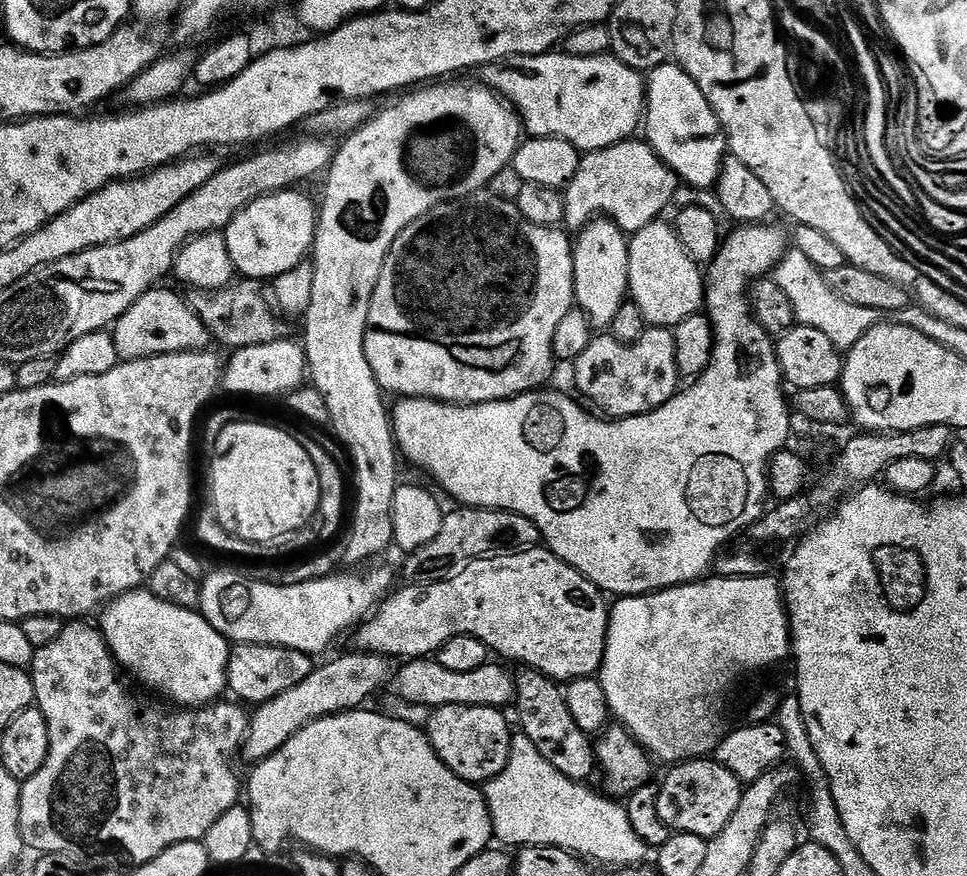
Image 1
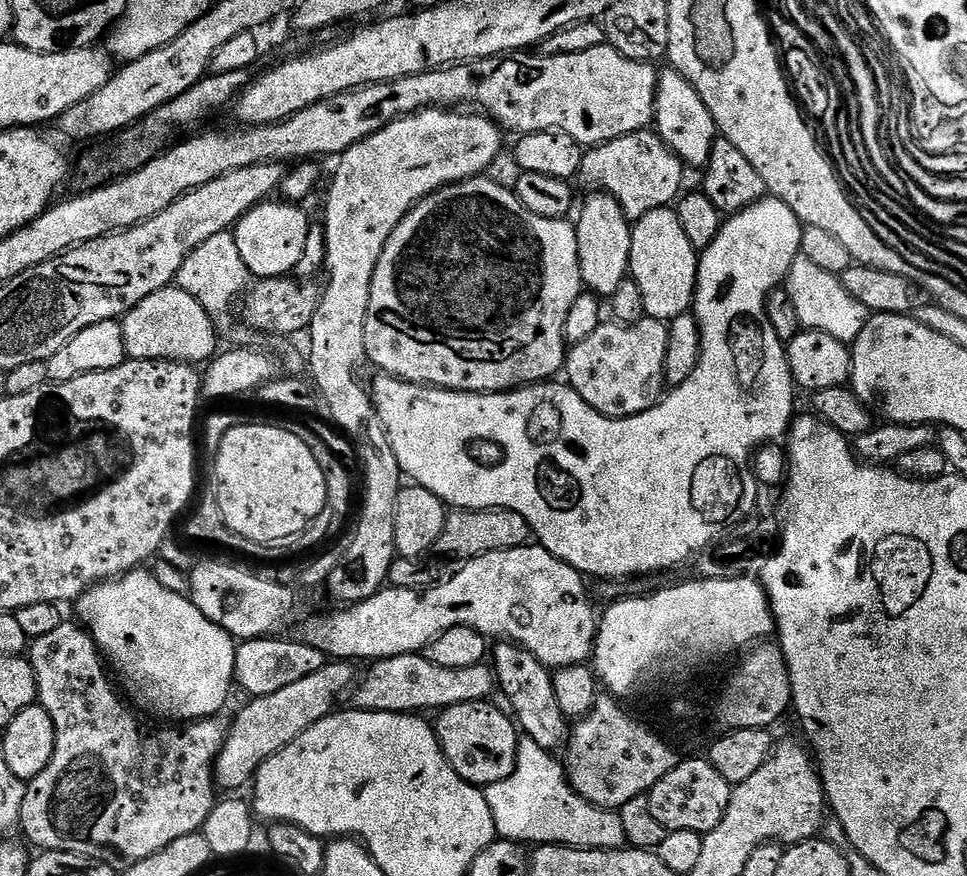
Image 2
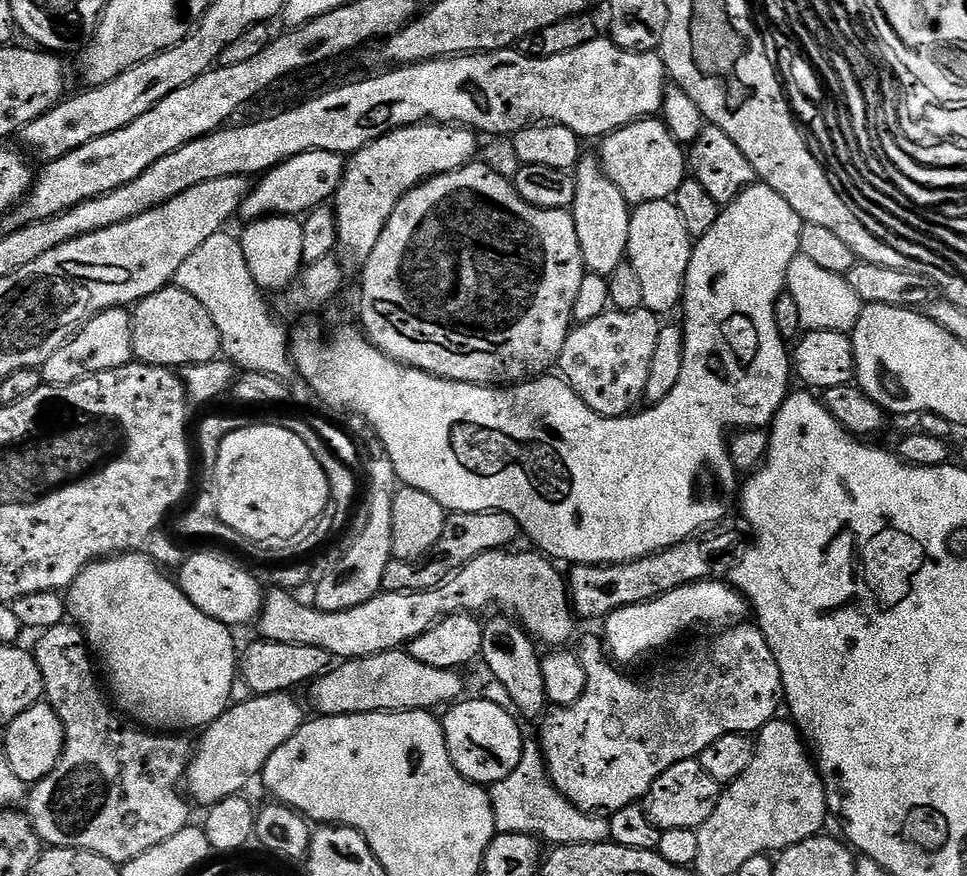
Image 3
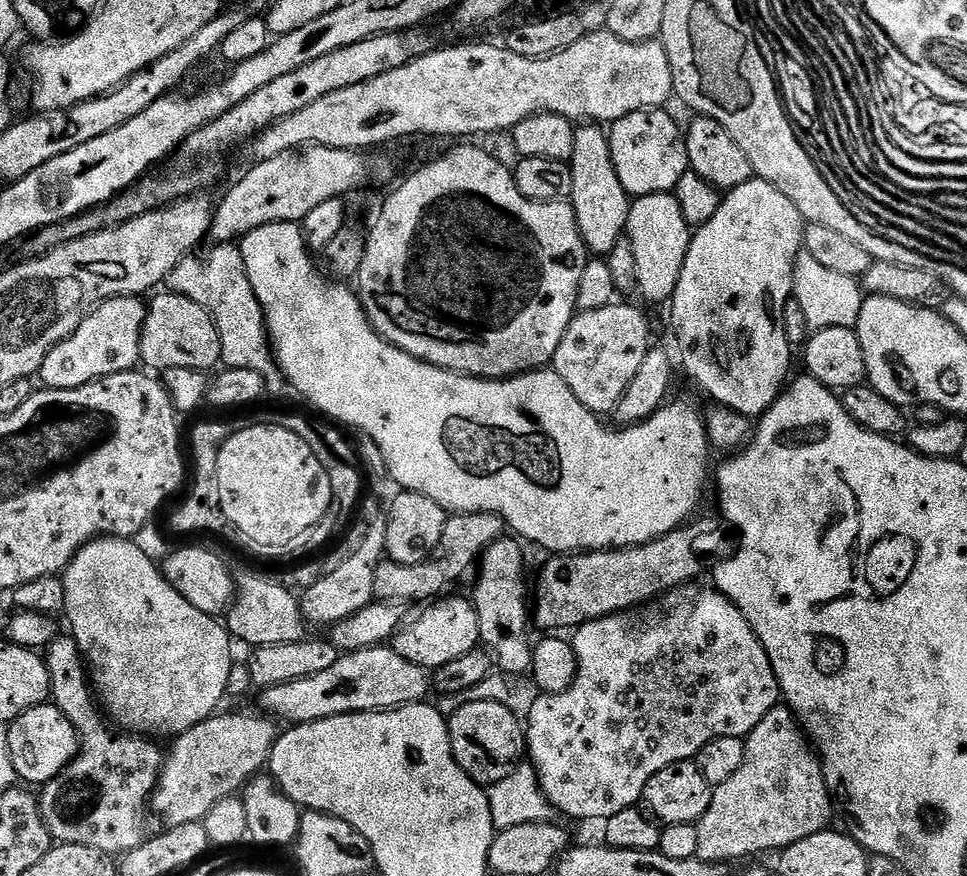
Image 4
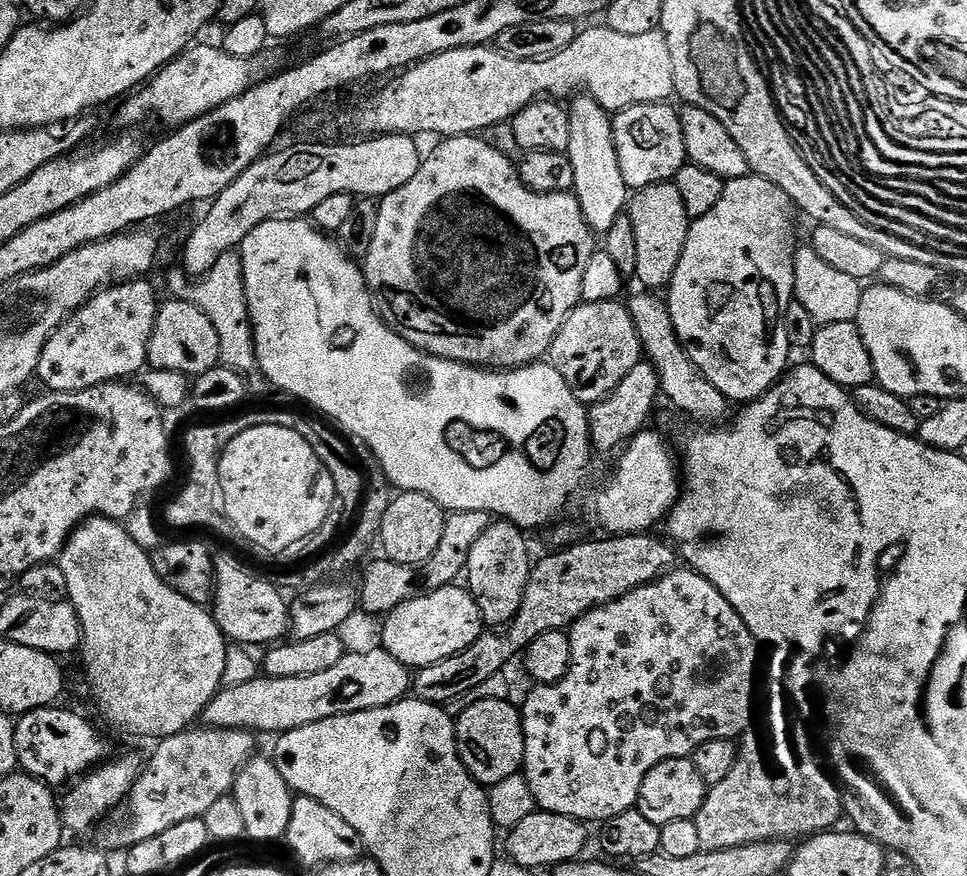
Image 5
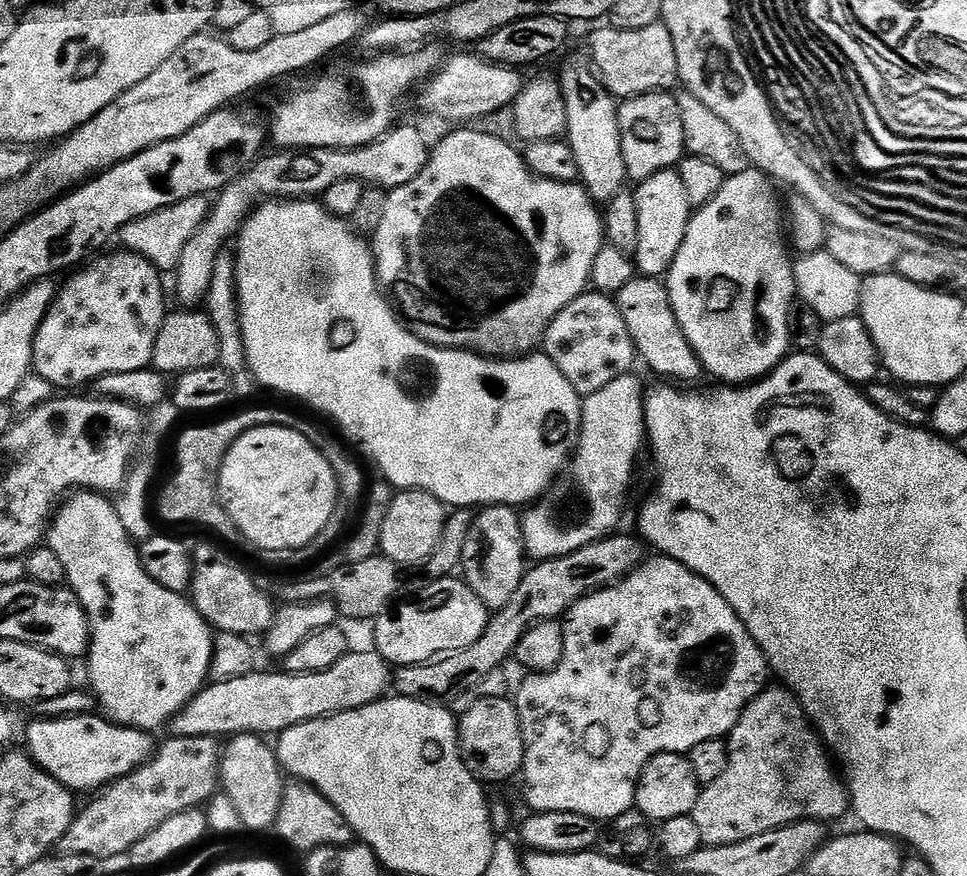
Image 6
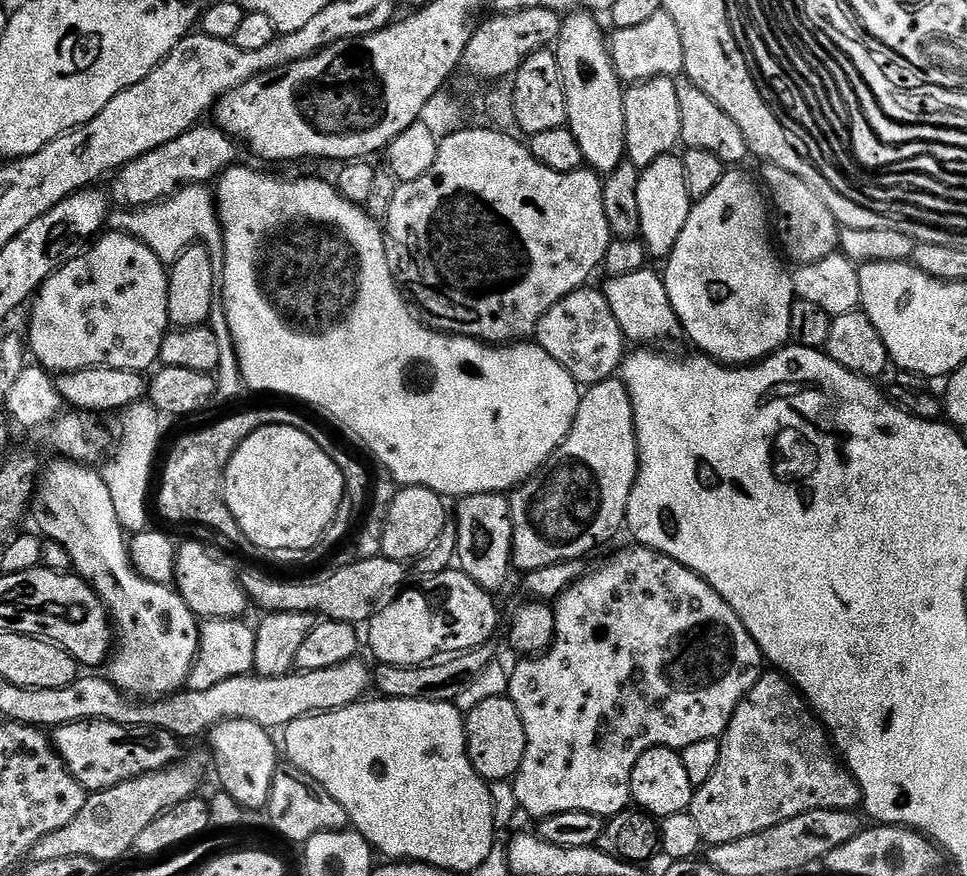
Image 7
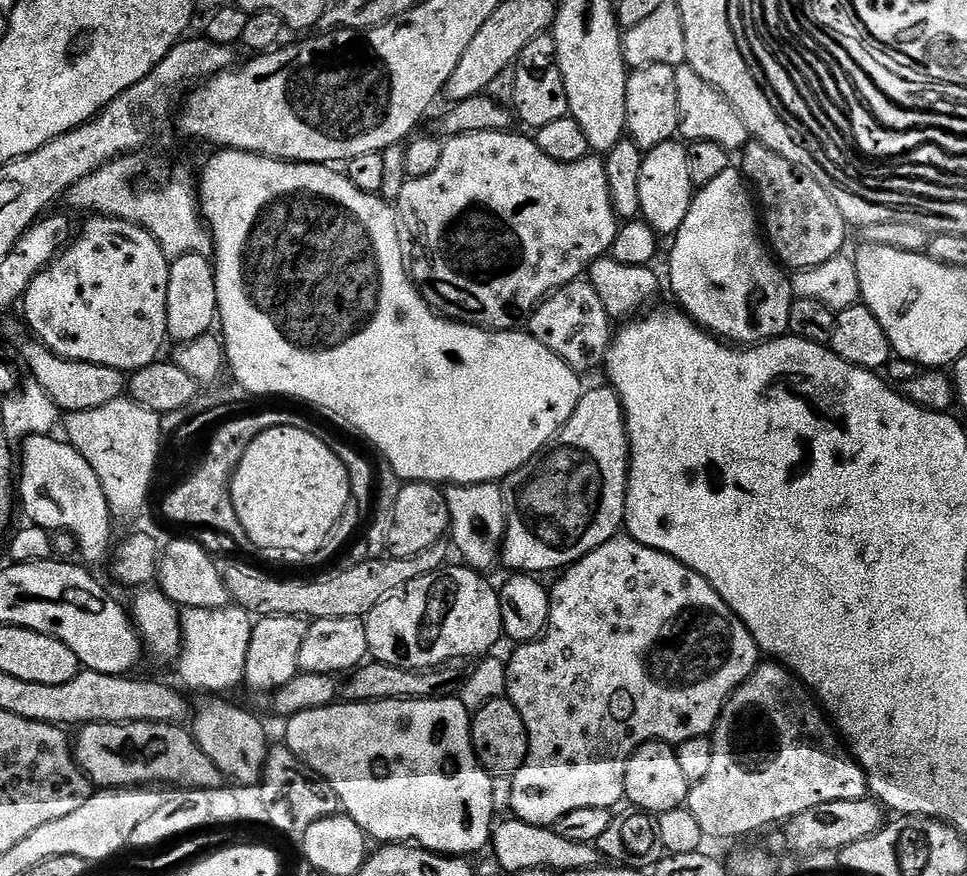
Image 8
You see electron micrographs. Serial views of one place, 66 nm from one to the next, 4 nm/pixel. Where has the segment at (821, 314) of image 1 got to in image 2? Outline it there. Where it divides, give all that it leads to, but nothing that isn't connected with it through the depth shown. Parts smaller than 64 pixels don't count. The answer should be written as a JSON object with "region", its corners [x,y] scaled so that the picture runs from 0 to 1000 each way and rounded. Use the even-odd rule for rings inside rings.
{"region":[[[826,291],[817,304],[813,328],[817,340],[821,340],[821,354],[825,354],[828,376],[858,381],[858,386],[867,386],[875,394],[880,394],[887,381],[891,381],[893,369],[900,360],[898,352],[891,349],[887,340],[879,340],[879,336],[869,325],[866,312],[849,308],[838,299],[838,295]]]}

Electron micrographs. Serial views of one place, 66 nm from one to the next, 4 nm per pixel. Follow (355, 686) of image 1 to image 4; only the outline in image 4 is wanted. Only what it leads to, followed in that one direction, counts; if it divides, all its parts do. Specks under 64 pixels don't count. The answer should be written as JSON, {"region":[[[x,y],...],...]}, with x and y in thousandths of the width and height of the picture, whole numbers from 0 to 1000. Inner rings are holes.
{"region":[[[261,813],[224,815],[177,846],[178,858],[176,854],[155,914],[156,926],[165,930],[171,946],[210,937],[221,916],[245,908],[276,873],[285,849],[287,826],[276,815],[268,816]]]}

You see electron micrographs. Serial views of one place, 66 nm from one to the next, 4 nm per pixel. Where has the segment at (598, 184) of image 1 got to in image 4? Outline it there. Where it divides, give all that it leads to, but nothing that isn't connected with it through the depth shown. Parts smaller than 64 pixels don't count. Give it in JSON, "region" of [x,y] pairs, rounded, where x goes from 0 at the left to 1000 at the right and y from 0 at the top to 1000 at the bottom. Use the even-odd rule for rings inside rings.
{"region":[[[669,123],[656,130],[647,130],[647,135],[633,138],[628,153],[639,208],[643,208],[650,225],[698,220],[705,199],[714,194],[708,152],[687,123]]]}

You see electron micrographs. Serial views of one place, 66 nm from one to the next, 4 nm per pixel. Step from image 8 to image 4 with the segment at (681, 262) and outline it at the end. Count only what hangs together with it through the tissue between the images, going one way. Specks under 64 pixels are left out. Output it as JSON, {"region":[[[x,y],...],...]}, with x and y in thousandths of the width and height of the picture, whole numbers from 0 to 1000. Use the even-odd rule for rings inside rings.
{"region":[[[779,203],[762,215],[750,218],[743,235],[743,244],[738,244],[738,249],[734,249],[734,253],[730,253],[725,260],[717,264],[716,275],[709,290],[709,299],[705,304],[705,317],[701,317],[701,326],[693,344],[695,370],[699,373],[699,388],[703,392],[703,402],[707,405],[707,420],[711,424],[713,432],[720,434],[721,441],[736,455],[736,459],[760,470],[766,470],[767,474],[775,477],[789,475],[798,460],[807,453],[807,449],[811,446],[813,435],[816,433],[815,424],[819,420],[821,397],[813,386],[811,352],[815,348],[815,344],[820,341],[819,309],[821,308],[821,298],[831,283],[832,259],[834,252],[831,245],[825,240],[825,235],[821,235],[821,231],[817,231],[817,226],[813,226],[813,221],[809,221],[809,217],[805,217],[805,212],[796,212],[796,208]]]}

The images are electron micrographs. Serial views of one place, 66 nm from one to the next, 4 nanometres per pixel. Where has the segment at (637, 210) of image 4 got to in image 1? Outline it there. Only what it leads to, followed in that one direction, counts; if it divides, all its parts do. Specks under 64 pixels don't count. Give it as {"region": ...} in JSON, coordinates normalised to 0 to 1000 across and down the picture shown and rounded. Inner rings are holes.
{"region":[[[686,250],[677,251],[674,256],[664,258],[664,263],[653,266],[649,276],[649,331],[653,346],[664,354],[667,371],[676,374],[698,376],[700,370],[709,363],[721,360],[729,350],[728,336],[730,332],[730,315],[725,303],[720,300],[699,267],[699,261],[694,255],[687,256]]]}

